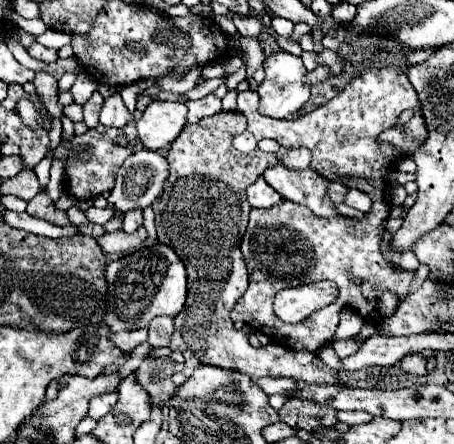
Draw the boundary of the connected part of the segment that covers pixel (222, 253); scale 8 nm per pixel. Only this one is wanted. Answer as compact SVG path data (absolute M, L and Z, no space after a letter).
M219 112L197 124L187 124L167 152L171 174L165 182L163 196L153 202L157 240L169 246L187 268L187 302L175 316L171 350L183 354L187 372L201 364L211 364L225 370L239 370L251 378L287 376L309 384L341 384L339 372L329 368L317 354L305 350L291 352L277 344L253 348L247 334L235 330L229 318L231 308L243 296L249 282L239 250L251 212L245 190L269 166L279 162L275 154L257 148L249 154L241 154L231 146L231 138L241 134L245 126L247 120L243 114Z

